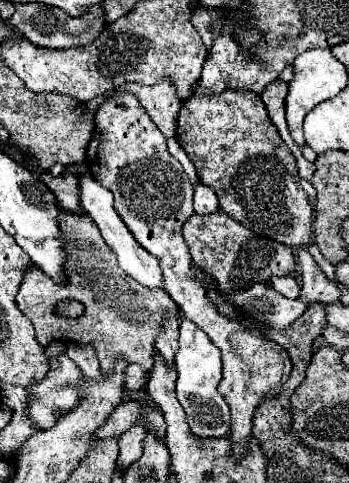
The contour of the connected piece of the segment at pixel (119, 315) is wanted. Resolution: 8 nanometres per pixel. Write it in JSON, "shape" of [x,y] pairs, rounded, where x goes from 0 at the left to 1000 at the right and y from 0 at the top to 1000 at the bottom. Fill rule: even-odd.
{"shape":[[[175,437],[175,470],[181,470],[186,499],[198,499],[198,532],[192,532],[186,561],[192,561],[192,573],[203,582],[186,586],[186,590],[163,590],[163,586],[140,582],[140,573],[129,573],[129,565],[117,565],[117,557],[95,553],[89,561],[72,565],[66,586],[54,594],[54,607],[49,607],[49,631],[89,660],[112,710],[123,718],[140,714],[146,706],[261,714],[272,723],[272,731],[278,731],[278,743],[284,743],[284,756],[289,756],[295,772],[324,772],[335,747],[347,747],[347,743],[364,747],[370,756],[393,752],[393,756],[410,760],[415,772],[433,772],[438,768],[438,739],[444,739],[444,702],[467,685],[461,681],[467,677],[467,648],[473,644],[501,644],[501,648],[519,652],[513,636],[501,631],[501,623],[484,615],[479,602],[467,602],[467,598],[415,598],[410,590],[381,582],[381,573],[370,573],[352,557],[341,557],[330,524],[301,507],[295,491],[289,491],[284,474],[266,466],[261,449]],[[186,619],[232,623],[244,631],[244,648],[232,656],[221,656],[221,660],[163,656],[152,648],[152,640],[158,640],[158,631],[169,623],[186,623]]]}

